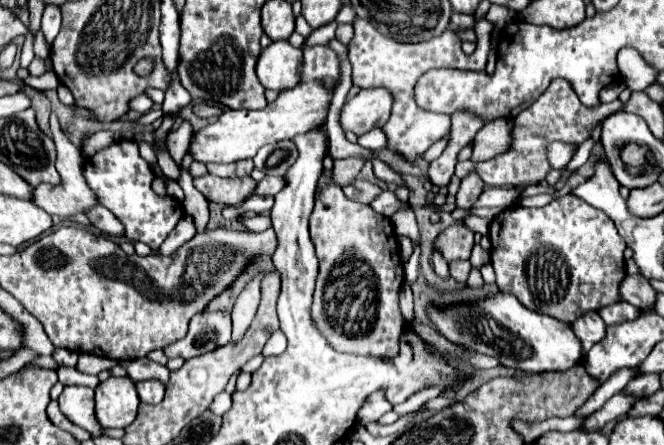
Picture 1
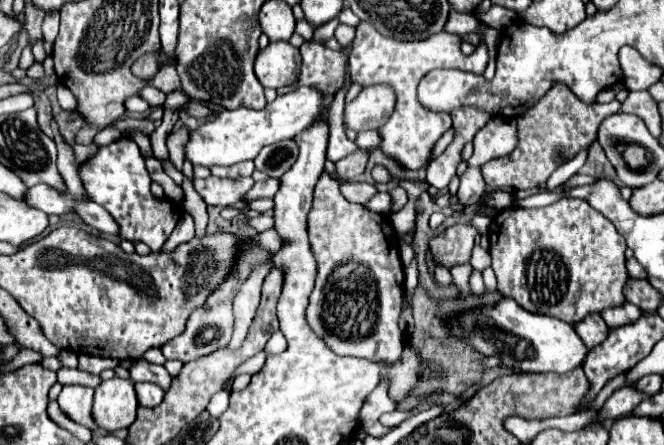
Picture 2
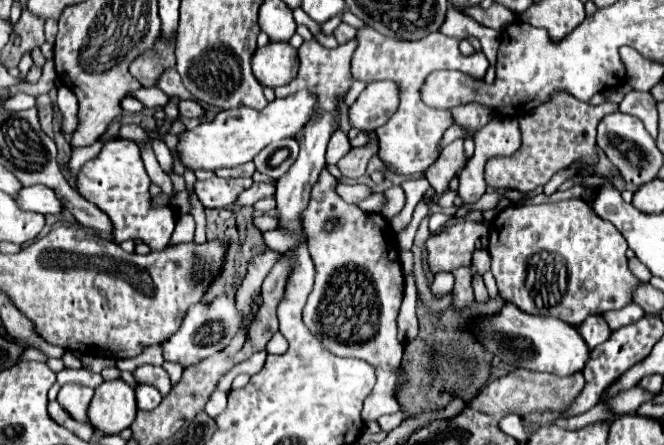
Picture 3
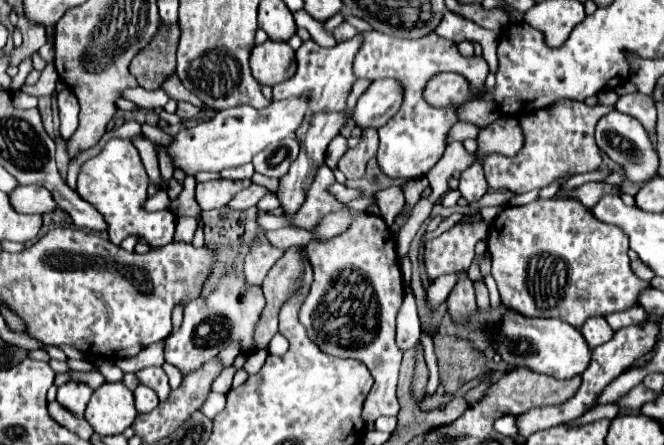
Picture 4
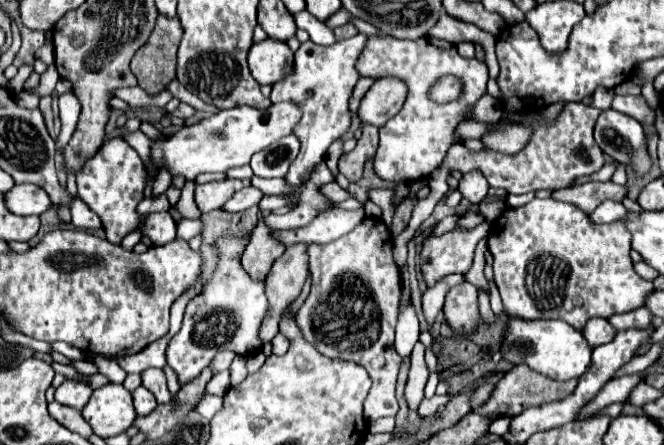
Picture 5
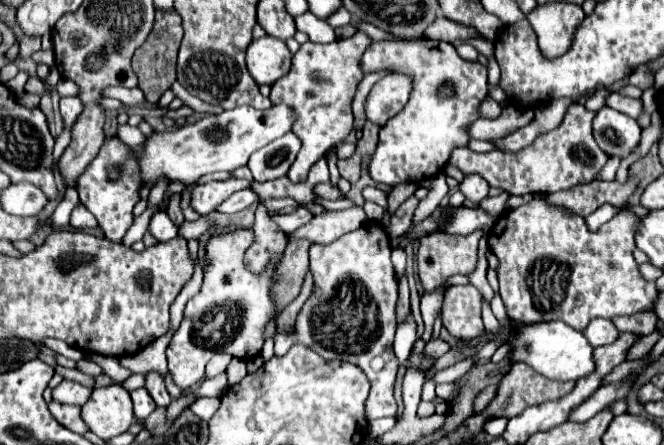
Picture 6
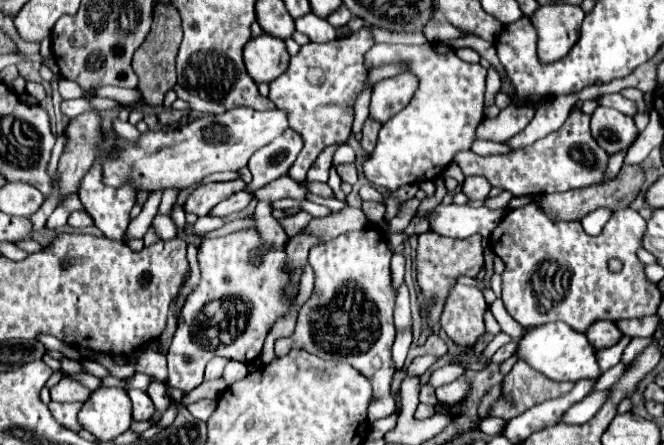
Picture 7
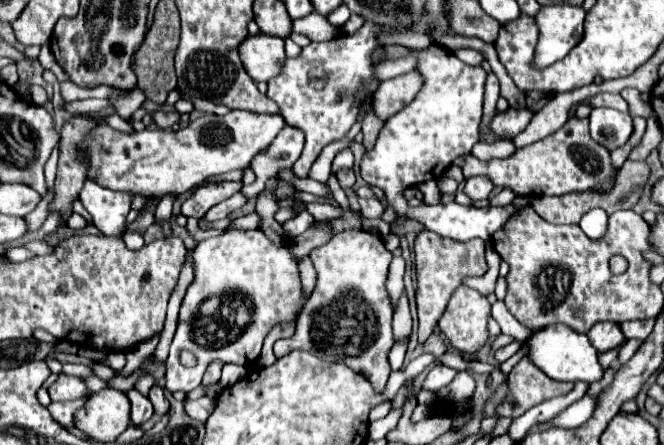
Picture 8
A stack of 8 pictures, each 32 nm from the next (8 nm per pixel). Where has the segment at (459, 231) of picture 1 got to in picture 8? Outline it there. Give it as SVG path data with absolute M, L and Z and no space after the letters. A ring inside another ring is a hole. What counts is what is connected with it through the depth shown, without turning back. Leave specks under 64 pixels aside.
M420 232L416 236L416 280L418 280L418 292L416 292L416 304L418 304L418 340L424 344L426 338L434 332L434 326L438 324L438 318L442 316L452 292L460 286L464 276L482 276L486 272L486 260L484 260L484 242L480 238L458 242L448 240L442 236L436 236L434 232Z

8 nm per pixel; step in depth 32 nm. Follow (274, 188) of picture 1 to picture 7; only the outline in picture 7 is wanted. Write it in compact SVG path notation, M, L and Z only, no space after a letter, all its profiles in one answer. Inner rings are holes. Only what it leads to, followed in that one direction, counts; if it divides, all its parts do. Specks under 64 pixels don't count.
M240 190L240 192L236 192L236 194L232 194L228 200L220 202L220 204L210 212L210 216L226 216L226 214L232 214L232 212L240 212L240 210L244 210L244 208L252 202L252 198L254 198L254 194L250 194L250 192L246 192L246 190Z

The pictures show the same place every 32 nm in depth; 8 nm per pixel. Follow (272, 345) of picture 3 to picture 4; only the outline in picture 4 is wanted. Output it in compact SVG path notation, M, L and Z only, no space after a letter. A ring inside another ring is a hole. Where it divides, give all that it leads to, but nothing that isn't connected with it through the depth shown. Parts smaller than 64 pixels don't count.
M278 332L272 340L270 340L270 344L268 344L268 352L270 354L284 354L288 350L288 342L284 340L284 336Z

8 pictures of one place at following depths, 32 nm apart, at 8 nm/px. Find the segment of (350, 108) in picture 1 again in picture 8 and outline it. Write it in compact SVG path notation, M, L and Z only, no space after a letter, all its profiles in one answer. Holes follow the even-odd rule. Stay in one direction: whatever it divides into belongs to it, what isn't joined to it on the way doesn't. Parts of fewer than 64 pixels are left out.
M414 70L380 82L376 92L372 94L372 112L386 122L392 114L400 112L406 104L414 100L416 92L420 90L420 84L420 74Z

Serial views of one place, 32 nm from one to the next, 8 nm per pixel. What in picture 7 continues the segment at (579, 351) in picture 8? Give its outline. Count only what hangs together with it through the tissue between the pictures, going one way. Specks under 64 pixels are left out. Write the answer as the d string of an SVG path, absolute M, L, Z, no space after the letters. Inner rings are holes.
M550 322L550 324L526 328L524 336L518 340L516 356L518 356L518 360L528 362L532 368L542 372L550 380L576 382L576 380L594 378L600 374L594 352L596 350L590 346L590 342L586 340L584 334L568 328L568 324L564 324L564 322Z

